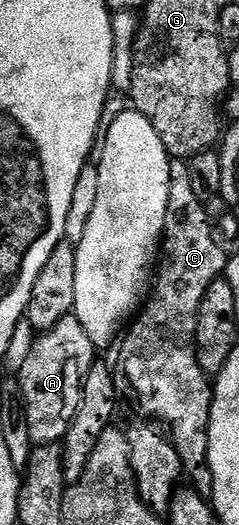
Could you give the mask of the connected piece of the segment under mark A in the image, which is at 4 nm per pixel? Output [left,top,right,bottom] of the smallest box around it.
[16,314,96,446]

